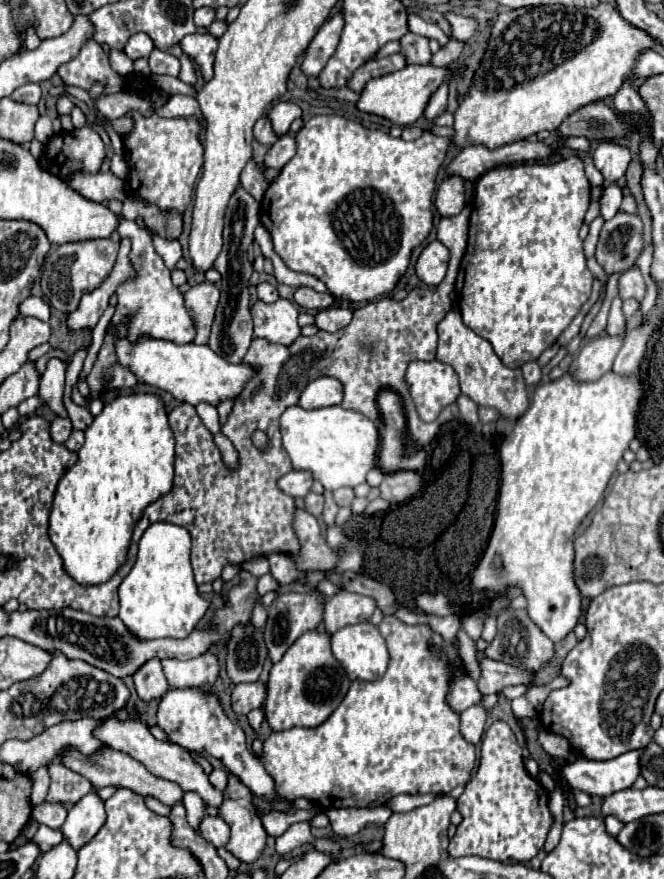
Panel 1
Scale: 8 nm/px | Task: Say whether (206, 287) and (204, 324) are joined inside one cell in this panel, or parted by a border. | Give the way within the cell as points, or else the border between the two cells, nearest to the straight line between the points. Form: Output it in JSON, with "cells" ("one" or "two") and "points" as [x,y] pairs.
{"cells":"one","points":[[200,305]]}

